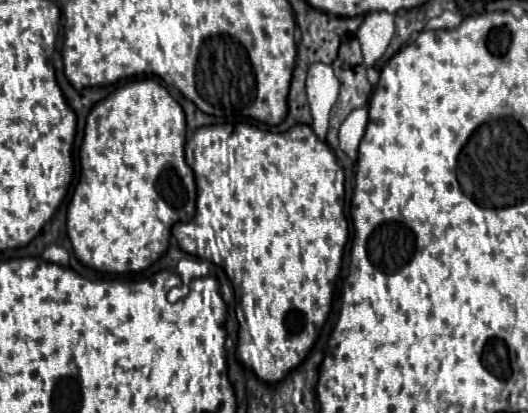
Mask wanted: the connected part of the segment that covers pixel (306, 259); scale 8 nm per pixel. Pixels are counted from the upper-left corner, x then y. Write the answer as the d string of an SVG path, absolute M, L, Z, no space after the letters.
M245 123L201 126L187 140L185 158L187 158L187 164L191 166L191 170L195 174L195 182L197 182L197 210L195 210L193 220L176 223L172 228L172 235L177 238L183 252L223 267L232 282L238 323L236 352L239 360L253 368L255 374L265 382L273 384L277 380L283 380L287 372L291 372L295 366L299 366L307 358L307 354L331 310L333 282L341 268L343 248L345 248L347 232L349 232L347 220L343 216L343 168L337 164L333 150L323 140L319 140L315 136L313 128L307 124L295 124L287 132L267 132L267 130Z

